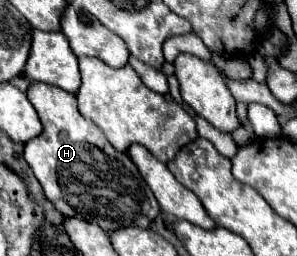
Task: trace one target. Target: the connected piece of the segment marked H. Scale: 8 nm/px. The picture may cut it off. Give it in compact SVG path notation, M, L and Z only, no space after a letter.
M33 82L27 90L27 98L41 118L43 132L25 144L25 160L55 208L65 218L83 218L107 232L125 226L149 228L161 212L155 196L141 178L133 178L137 174L125 174L125 178L119 180L119 174L109 170L109 160L121 160L121 172L139 172L129 154L115 150L101 128L81 116L75 94Z

